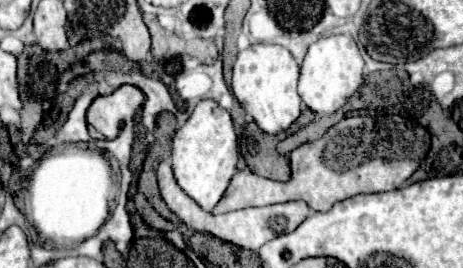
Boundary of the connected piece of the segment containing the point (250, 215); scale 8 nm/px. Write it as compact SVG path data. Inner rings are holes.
M164 159L158 165L158 185L160 185L160 193L162 199L166 201L166 205L194 231L204 231L210 233L222 241L234 243L242 249L250 249L250 251L258 251L266 241L282 235L282 233L290 233L294 231L308 215L310 215L310 207L304 201L288 201L288 203L276 203L276 205L268 205L268 207L250 207L250 209L240 209L240 211L230 211L224 215L214 215L204 211L192 197L186 197L186 193L180 189L180 185L174 181L174 173L172 173L172 165L170 159Z

